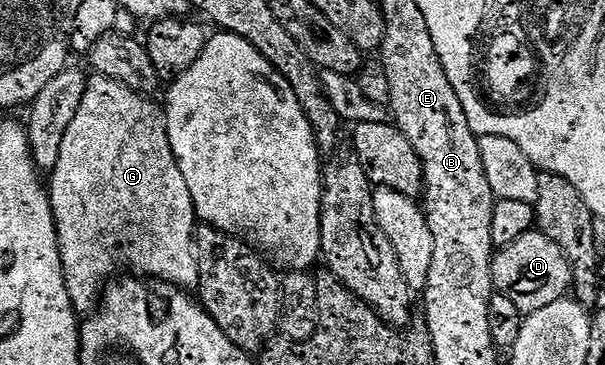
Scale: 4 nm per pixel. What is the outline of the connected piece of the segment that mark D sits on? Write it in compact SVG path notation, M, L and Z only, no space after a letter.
M540 230L527 234L519 234L515 242L507 242L507 246L496 249L491 266L493 287L498 293L510 296L513 300L529 300L537 296L541 304L550 304L556 300L564 300L570 295L573 286L573 267L569 265L567 254L544 236Z

